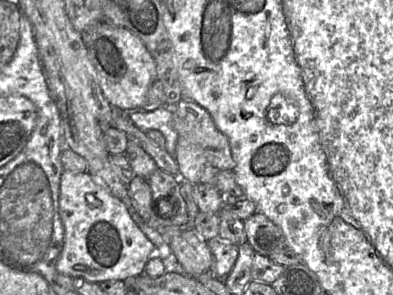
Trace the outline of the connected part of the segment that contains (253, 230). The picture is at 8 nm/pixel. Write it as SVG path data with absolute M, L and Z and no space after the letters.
M256 212L244 220L247 242L255 253L270 257L275 251L286 246L281 229L261 212Z

